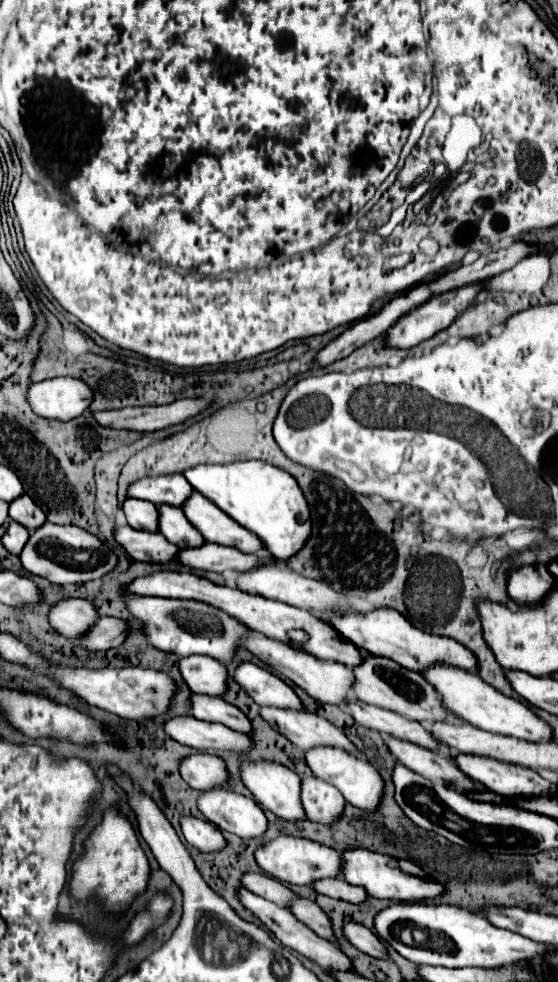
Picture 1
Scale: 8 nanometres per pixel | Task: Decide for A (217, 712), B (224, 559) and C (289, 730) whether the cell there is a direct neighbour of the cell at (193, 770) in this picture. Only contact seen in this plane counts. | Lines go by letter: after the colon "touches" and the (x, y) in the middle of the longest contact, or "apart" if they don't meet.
A: apart
B: apart
C: apart

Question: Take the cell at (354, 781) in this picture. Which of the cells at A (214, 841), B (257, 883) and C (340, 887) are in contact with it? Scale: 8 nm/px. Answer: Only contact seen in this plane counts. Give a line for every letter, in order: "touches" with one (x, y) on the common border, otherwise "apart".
A: apart
B: apart
C: apart

